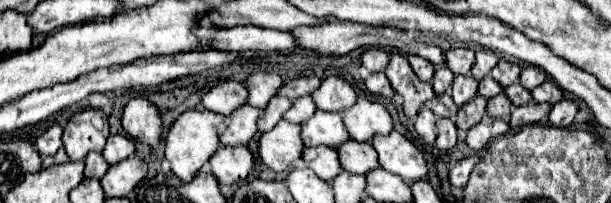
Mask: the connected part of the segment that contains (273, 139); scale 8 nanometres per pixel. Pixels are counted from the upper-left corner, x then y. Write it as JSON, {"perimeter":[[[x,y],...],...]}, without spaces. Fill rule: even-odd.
{"perimeter":[[[281,120],[271,132],[259,140],[259,158],[273,172],[283,174],[291,168],[291,162],[301,158],[305,144],[301,140],[301,126]]]}

